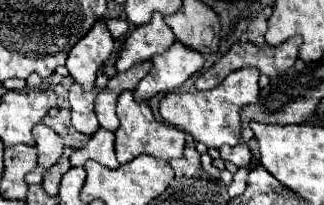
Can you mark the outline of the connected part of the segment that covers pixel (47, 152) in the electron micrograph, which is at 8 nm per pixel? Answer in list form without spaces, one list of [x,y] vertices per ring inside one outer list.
[[[38,123],[32,129],[32,135],[36,139],[36,149],[38,149],[38,167],[26,175],[26,183],[42,183],[44,173],[62,155],[62,137],[54,129],[46,127],[44,123]]]

